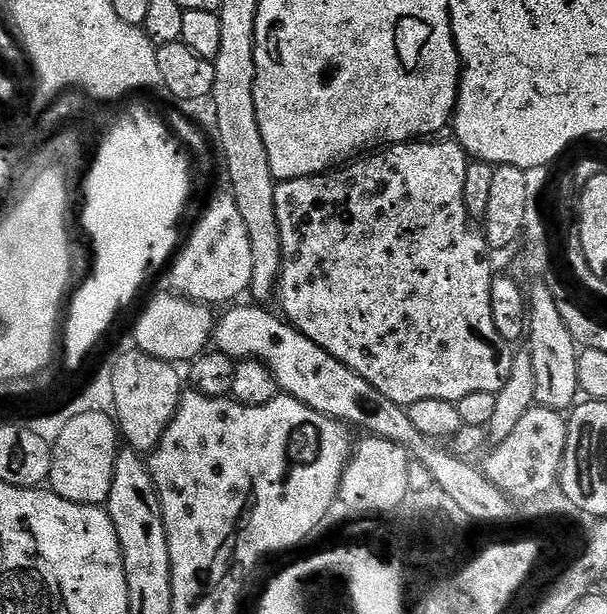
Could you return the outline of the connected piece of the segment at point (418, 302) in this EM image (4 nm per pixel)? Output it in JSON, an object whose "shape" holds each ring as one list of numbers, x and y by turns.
{"shape":[[440,141,393,143,387,149,357,158,351,165,341,166,331,173,277,182,274,193,274,209,278,213,278,229,284,254,284,267,280,271,278,288,279,310,283,318,306,337,310,337,314,345,338,357,342,365,366,377,366,381,370,381,370,385,374,385,378,393,406,408,414,405,414,401,450,401,457,404,462,397,470,397,470,393,495,395,502,389,502,385,506,385,512,372,513,348,502,341,502,333,494,329,494,317,490,314,490,285,494,278,492,263,487,259,490,248,483,230,470,218,463,200,470,156,455,141,436,142]]}

